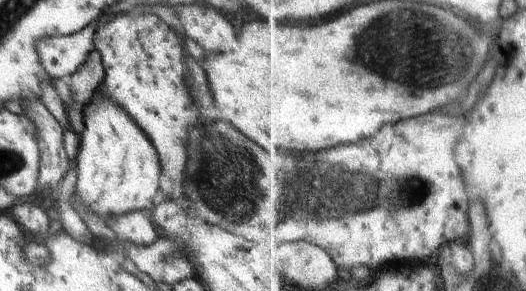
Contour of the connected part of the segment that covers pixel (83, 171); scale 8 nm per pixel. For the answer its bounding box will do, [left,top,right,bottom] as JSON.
[76,90,161,218]

